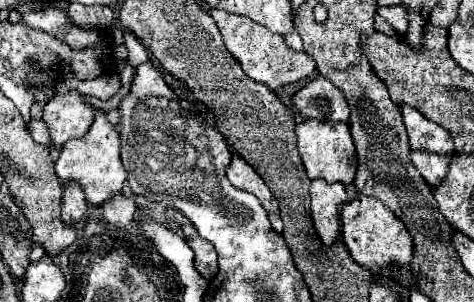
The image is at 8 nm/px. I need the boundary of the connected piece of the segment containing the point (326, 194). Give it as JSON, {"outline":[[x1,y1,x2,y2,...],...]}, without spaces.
{"outline":[[323,179,311,181,311,219,317,237,325,245,333,245,341,223,339,223,339,209,347,203,347,191,343,183,327,183]]}

